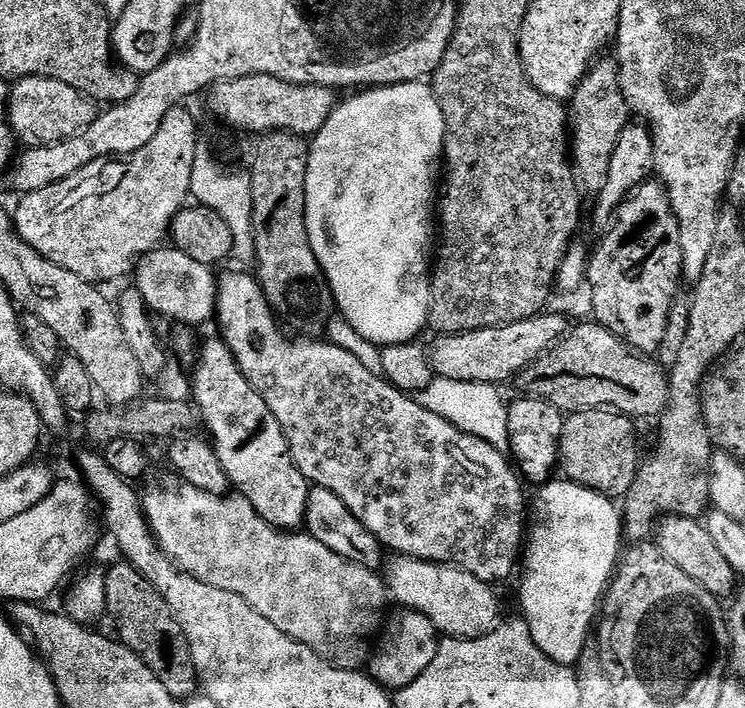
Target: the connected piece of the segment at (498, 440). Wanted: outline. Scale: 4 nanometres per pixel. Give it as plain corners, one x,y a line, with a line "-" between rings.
433,378
430,386
419,393
420,405
438,418
446,418
458,430
482,438
490,446
504,450
508,446
508,404
500,397
501,389
482,382
450,382
450,378

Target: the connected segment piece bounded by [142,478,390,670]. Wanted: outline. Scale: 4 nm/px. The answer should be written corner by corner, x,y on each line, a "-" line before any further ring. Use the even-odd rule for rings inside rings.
174,478
154,485
148,493
145,491
142,503
152,537
175,568
218,590
238,594
238,598
258,610
266,622
274,622
282,634
302,642
335,668
360,670
367,665
374,641
386,620
384,607
390,604
388,589
373,569
358,566
334,554
334,550
326,550
326,546
312,536
270,526
246,497
239,494
215,496

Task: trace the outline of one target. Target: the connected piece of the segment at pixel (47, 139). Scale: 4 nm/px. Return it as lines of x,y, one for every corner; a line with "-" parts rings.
27,76
15,81
9,89
8,119
17,141
25,147
40,147
57,144
96,121
98,108
88,97
83,96
74,86
58,82
54,78

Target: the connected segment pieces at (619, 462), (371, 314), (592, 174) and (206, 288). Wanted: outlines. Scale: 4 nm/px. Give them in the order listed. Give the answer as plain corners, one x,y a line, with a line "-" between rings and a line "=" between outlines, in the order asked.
603,408
571,413
564,421
560,439
559,471
573,484
593,488
609,498
627,497
642,463
642,452
636,449
636,428
632,424
635,424
633,417
=
424,82
372,86
367,90
361,91
359,94
349,96
352,97
350,97
345,104
344,101
337,103
335,110
333,110
330,114
330,118
326,122
326,126
322,126
322,130
317,132
310,140
308,169
306,170
306,230
310,234
310,246
314,246
314,254
318,258
318,262
322,266
322,270
328,279
328,285
332,291
332,298
336,302
339,315
343,316
346,322
350,322
350,326
354,326
354,330
358,330
358,334
362,334
362,338
366,338
371,344
377,346
407,344
415,341
417,337
419,337
416,335
418,335
423,328
427,329
429,327
428,315
430,314
430,306
432,305
432,278
430,275
430,256
428,260
428,247
434,244
434,217
438,212
438,177
442,172
442,157
444,155
444,115
442,114
442,106
438,106
438,98
432,93
431,87
=
589,70
585,74
583,83
576,88
576,93
573,94
570,101
570,152
572,156
580,152
580,156
574,160
574,172
581,181
596,180
595,182
603,182
606,174
610,174
610,158
614,158
614,150
618,146
618,137
622,135
622,130
630,122
630,113
626,98
622,94
619,71
596,71
=
161,246
140,257
134,269
134,287
141,292
149,309
157,317
177,320
180,326
204,324
216,315
216,286
218,276
209,265
194,262
190,254
182,254
177,248

